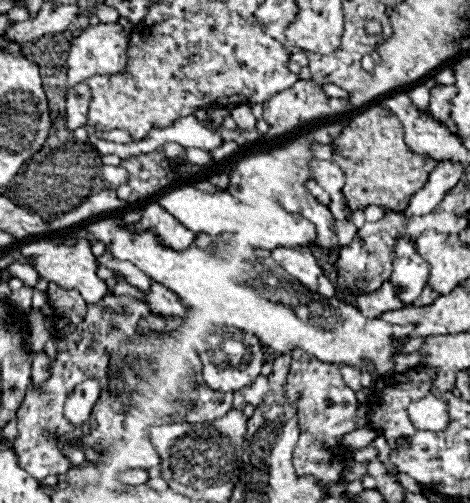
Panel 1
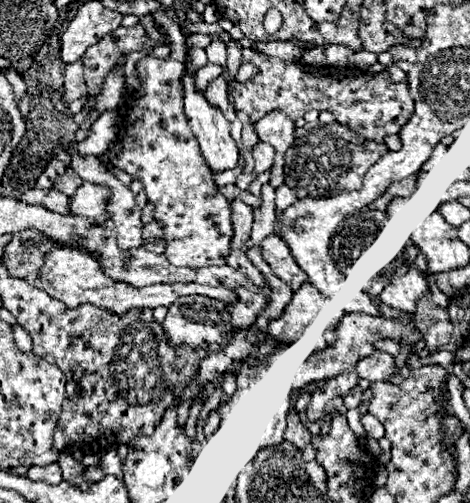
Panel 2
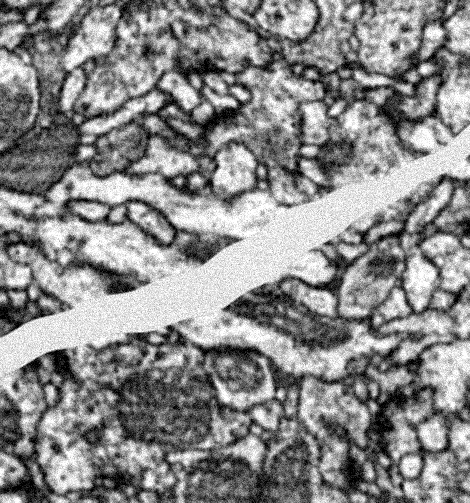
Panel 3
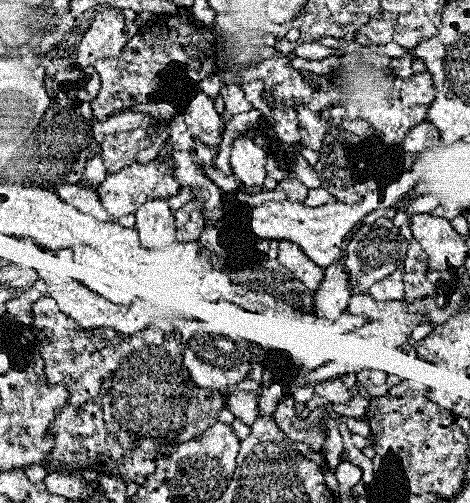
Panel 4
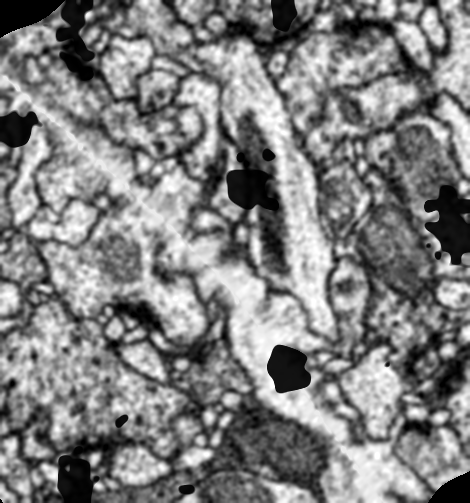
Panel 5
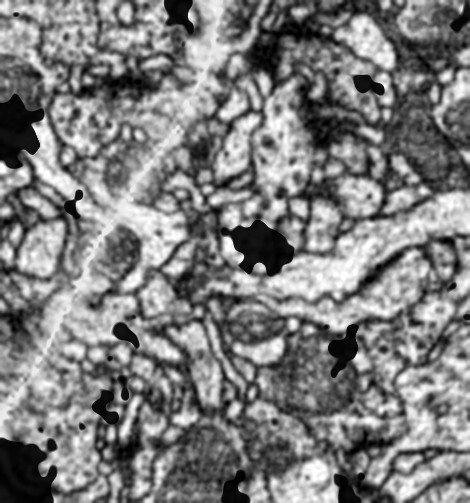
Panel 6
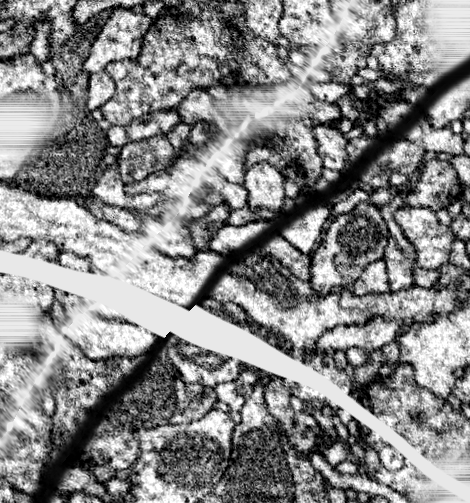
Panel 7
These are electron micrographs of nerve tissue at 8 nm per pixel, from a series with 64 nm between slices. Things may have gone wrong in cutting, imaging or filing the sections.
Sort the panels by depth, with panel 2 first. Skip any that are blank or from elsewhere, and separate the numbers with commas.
2, 6, 4, 7, 3, 1, 5

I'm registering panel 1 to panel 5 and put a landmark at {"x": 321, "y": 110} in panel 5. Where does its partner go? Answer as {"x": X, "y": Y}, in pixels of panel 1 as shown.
{"x": 301, "y": 393}

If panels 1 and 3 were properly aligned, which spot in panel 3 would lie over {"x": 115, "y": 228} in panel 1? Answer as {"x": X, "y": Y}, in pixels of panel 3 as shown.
{"x": 104, "y": 235}

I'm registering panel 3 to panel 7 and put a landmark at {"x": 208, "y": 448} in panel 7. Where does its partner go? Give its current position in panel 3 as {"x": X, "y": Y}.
{"x": 234, "y": 475}

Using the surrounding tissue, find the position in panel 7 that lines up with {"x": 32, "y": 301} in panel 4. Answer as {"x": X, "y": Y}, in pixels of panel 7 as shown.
{"x": 49, "y": 316}

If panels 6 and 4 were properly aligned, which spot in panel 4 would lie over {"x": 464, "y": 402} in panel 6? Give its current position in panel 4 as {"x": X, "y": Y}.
{"x": 2, "y": 416}

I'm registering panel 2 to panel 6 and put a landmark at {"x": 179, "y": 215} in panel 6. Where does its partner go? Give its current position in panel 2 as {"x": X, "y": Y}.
{"x": 277, "y": 209}

